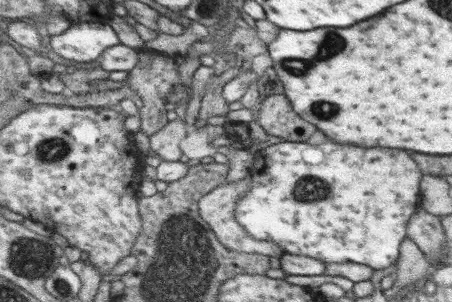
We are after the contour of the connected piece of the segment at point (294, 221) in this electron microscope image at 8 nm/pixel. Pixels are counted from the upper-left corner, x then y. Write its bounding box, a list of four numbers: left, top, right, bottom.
[234,141,419,270]

